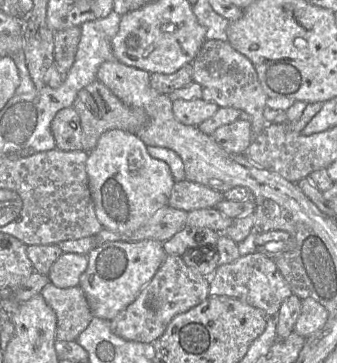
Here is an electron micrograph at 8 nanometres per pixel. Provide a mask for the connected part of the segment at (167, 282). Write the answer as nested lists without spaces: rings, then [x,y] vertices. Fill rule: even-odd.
[[[167,255],[151,281],[142,289],[136,300],[110,322],[111,330],[127,341],[152,344],[165,332],[169,322],[178,314],[199,305],[209,294],[209,278],[194,272],[179,255]]]

